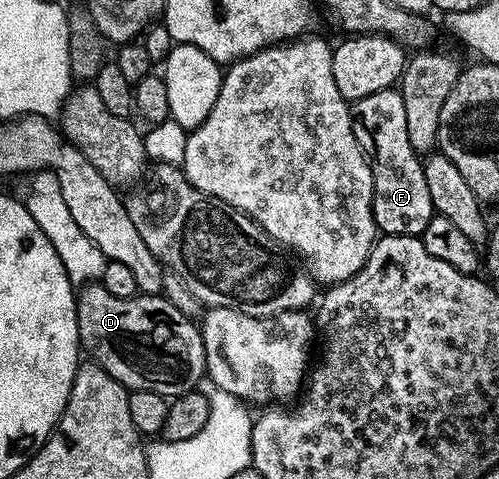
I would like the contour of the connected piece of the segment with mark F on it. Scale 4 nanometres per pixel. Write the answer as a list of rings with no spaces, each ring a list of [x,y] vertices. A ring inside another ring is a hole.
[[[396,87],[367,94],[367,98],[352,101],[353,127],[357,129],[357,139],[365,149],[373,171],[373,217],[378,233],[387,236],[422,236],[427,230],[427,222],[434,216],[431,193],[427,190],[427,178],[423,178],[423,160],[411,146],[407,138],[407,117],[403,110],[403,98]]]

